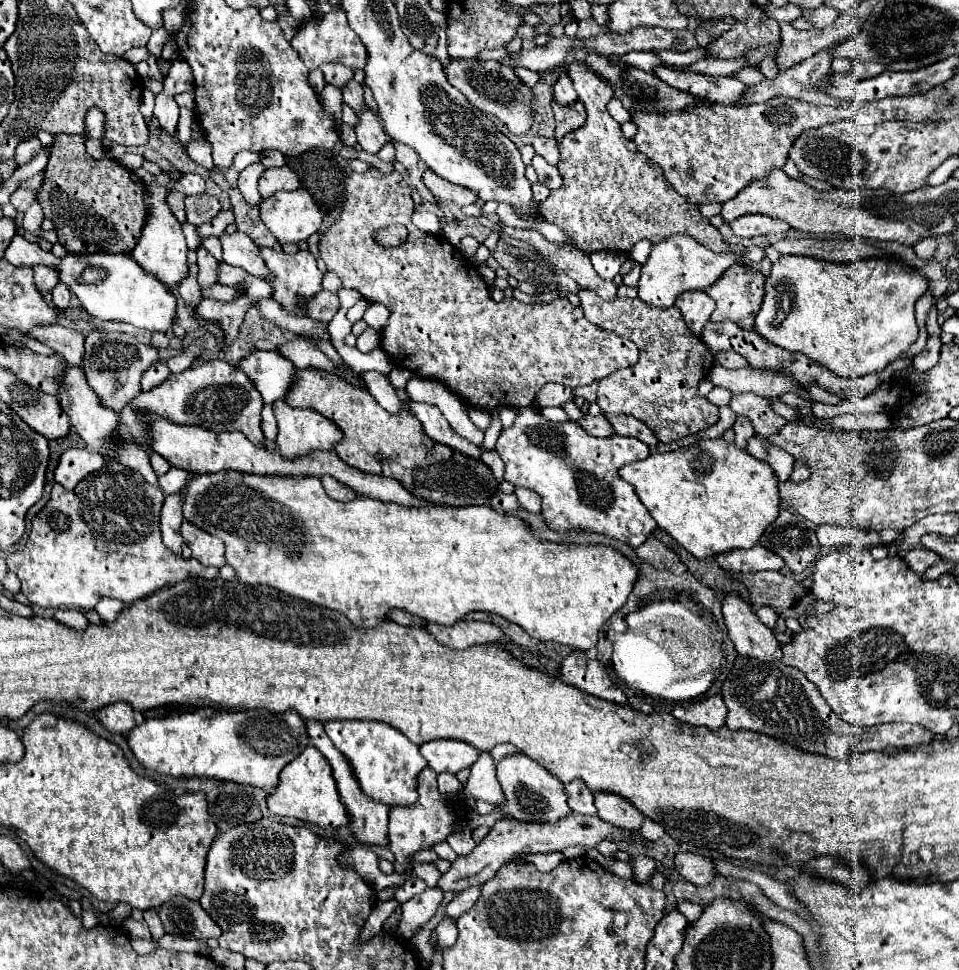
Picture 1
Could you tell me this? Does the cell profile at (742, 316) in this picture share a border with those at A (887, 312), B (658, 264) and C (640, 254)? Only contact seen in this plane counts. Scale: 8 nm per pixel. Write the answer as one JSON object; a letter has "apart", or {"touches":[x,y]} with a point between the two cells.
{"A":{"touches":[761,303]},"B":{"touches":[719,276]},"C":"apart"}

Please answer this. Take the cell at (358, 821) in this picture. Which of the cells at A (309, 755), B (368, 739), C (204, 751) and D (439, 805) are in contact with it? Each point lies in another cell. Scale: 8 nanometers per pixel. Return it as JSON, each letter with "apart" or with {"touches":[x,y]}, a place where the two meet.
{"A":{"touches":[334,781]},"B":{"touches":[351,769]},"C":{"touches":[307,732]},"D":{"touches":[387,825]}}

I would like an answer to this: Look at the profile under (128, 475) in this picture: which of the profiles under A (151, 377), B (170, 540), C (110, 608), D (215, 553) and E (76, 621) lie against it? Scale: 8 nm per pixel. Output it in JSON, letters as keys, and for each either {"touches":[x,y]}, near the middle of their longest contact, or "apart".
{"A":"apart","B":{"touches":[161,531]},"C":{"touches":[110,597]},"D":{"touches":[204,565]},"E":{"touches":[70,608]}}

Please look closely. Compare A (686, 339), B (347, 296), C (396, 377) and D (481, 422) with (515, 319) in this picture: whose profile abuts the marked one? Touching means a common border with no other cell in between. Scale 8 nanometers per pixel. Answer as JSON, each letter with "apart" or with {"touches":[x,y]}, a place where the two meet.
{"A":{"touches":[618,335]},"B":{"touches":[354,289]},"C":{"touches":[404,368]},"D":{"touches":[474,406]}}

